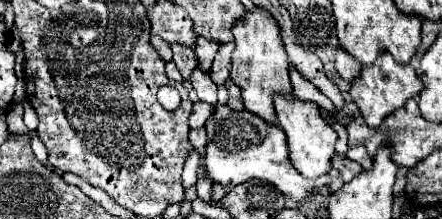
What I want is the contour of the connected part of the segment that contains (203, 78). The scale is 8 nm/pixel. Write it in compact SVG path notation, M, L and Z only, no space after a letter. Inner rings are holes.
M195 69L189 81L191 81L191 85L197 91L201 101L209 103L211 107L217 105L217 85L211 81L211 77L207 73L203 73L201 69Z

